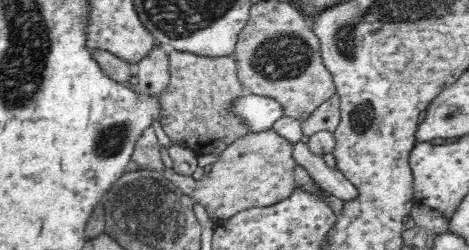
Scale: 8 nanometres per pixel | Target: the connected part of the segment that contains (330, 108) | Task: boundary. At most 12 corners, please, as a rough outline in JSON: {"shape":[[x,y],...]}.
{"shape":[[334,95],[301,121],[303,135],[334,133],[340,98]]}

